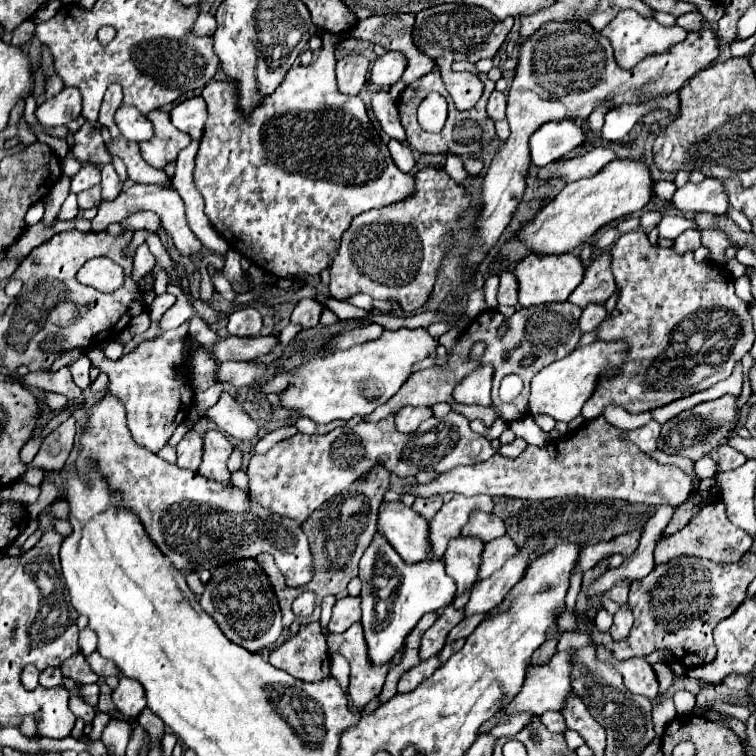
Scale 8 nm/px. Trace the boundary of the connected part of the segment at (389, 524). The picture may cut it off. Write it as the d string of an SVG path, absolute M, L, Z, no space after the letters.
M383 502L379 508L377 532L395 548L395 552L407 562L415 564L427 558L427 520L423 520L413 508L397 502Z

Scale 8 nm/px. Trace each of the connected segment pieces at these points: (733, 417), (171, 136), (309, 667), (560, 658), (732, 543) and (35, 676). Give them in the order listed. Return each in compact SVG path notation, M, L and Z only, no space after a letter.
M725 394L717 400L697 404L695 408L677 414L675 418L671 418L669 422L665 422L661 426L657 448L663 450L665 454L677 454L677 456L685 456L685 458L691 458L691 460L699 460L699 458L707 456L719 444L727 442L727 436L737 428L741 418L737 416L735 400L737 400L735 396Z
M151 110L147 114L147 120L153 124L155 132L151 140L145 140L139 144L143 160L147 160L153 168L165 168L167 162L175 160L177 154L189 146L191 136L179 132L169 118L169 112L163 110Z
M321 622L303 624L293 638L271 650L269 664L305 682L323 680L329 674L329 652L321 636Z
M557 652L549 664L531 664L527 668L527 674L525 674L525 684L521 688L521 692L501 708L503 714L523 714L523 712L529 712L529 714L545 714L549 710L559 710L563 708L563 700L567 698L567 694L571 692L571 678L569 678L569 672L571 672L571 664L569 664L569 652Z
M717 498L713 500L711 504L705 504L699 514L683 528L679 530L675 536L669 536L667 540L661 540L655 548L655 564L661 564L665 560L671 560L673 556L699 556L699 558L707 558L707 560L713 560L713 562L737 562L745 552L749 552L753 544L753 538L733 526L725 514L725 506L723 502Z
M28 664L22 671L21 682L26 690L34 690L39 685L40 671L33 665Z

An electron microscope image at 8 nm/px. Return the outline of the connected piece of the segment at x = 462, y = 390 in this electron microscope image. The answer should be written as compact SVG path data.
M481 364L477 370L469 372L455 386L453 400L459 404L491 406L491 380L493 380L493 366Z

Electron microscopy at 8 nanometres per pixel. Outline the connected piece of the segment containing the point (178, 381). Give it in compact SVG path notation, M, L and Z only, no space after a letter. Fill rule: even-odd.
M189 322L165 332L159 338L141 342L131 354L119 358L117 362L107 360L101 348L87 350L91 364L109 374L109 388L115 388L115 392L123 396L123 404L127 408L127 424L135 444L155 454L167 444L175 428L187 420L189 406L193 402L193 392L187 384L183 364L183 346L187 334Z

